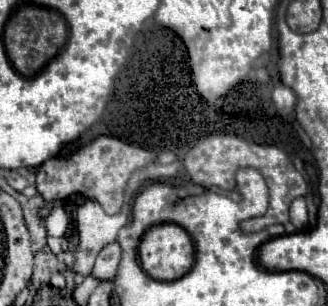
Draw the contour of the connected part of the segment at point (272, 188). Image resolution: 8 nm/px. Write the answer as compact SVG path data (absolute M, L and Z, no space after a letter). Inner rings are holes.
M213 134L213 136L207 136L201 142L197 142L185 156L185 168L195 184L201 184L205 188L209 188L209 184L215 184L223 190L235 188L235 174L239 168L255 168L261 172L261 176L265 178L265 182L269 186L269 210L263 218L253 220L255 228L245 228L243 232L257 232L271 224L289 222L291 200L297 196L305 196L305 192L307 192L307 184L305 184L303 176L293 168L289 156L283 150L279 150L275 146L251 144L247 140L237 138L235 134ZM209 162L215 162L215 164L211 166ZM209 172L211 172L211 182L209 182Z

